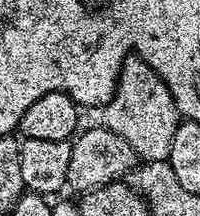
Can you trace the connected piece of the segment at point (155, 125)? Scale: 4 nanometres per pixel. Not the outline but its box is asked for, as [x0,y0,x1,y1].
[101,55,181,163]

